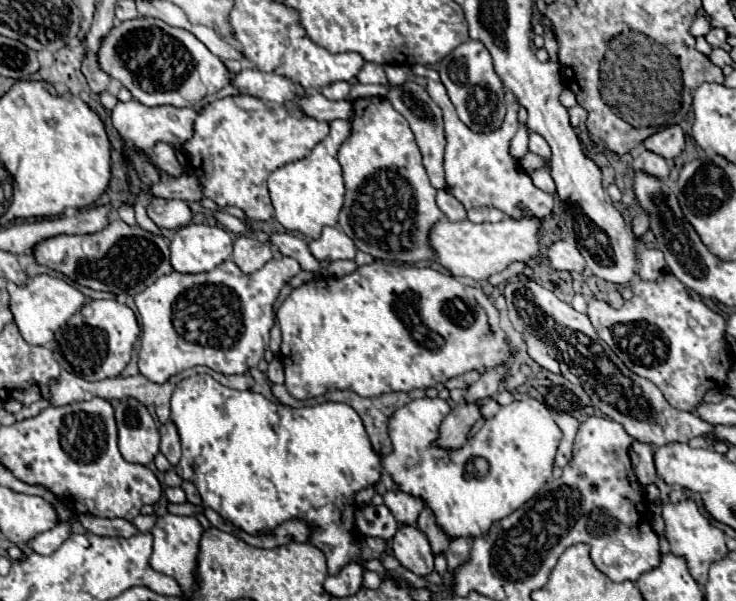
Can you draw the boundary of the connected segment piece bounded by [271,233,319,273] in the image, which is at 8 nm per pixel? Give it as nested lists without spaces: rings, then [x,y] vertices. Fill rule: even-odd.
[[[277,233],[277,235],[271,235],[271,243],[273,243],[283,255],[297,259],[299,265],[301,265],[301,269],[313,271],[313,273],[319,271],[319,261],[311,255],[311,249],[309,249],[309,245],[307,245],[303,239],[295,237],[295,235],[291,235],[291,233]]]

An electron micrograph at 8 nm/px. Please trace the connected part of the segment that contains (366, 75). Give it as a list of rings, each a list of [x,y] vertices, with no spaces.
[[[365,63],[363,69],[357,73],[359,83],[375,83],[375,85],[387,85],[387,75],[381,65],[377,63]]]

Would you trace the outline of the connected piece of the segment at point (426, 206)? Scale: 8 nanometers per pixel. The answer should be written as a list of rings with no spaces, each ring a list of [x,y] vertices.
[[[369,97],[353,101],[355,117],[351,123],[351,135],[339,149],[339,163],[343,167],[345,177],[345,205],[339,213],[339,225],[347,237],[353,239],[359,251],[373,255],[375,259],[387,263],[419,263],[419,261],[435,261],[435,251],[431,251],[431,243],[427,243],[427,231],[439,219],[443,219],[443,211],[439,211],[435,203],[435,189],[429,183],[429,177],[423,167],[421,151],[415,143],[415,135],[385,97]]]

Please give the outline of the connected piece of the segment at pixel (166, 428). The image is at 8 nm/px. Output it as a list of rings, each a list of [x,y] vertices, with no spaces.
[[[165,421],[161,427],[161,453],[169,459],[169,463],[175,467],[181,459],[181,443],[179,433],[175,431],[175,425],[171,421]]]

